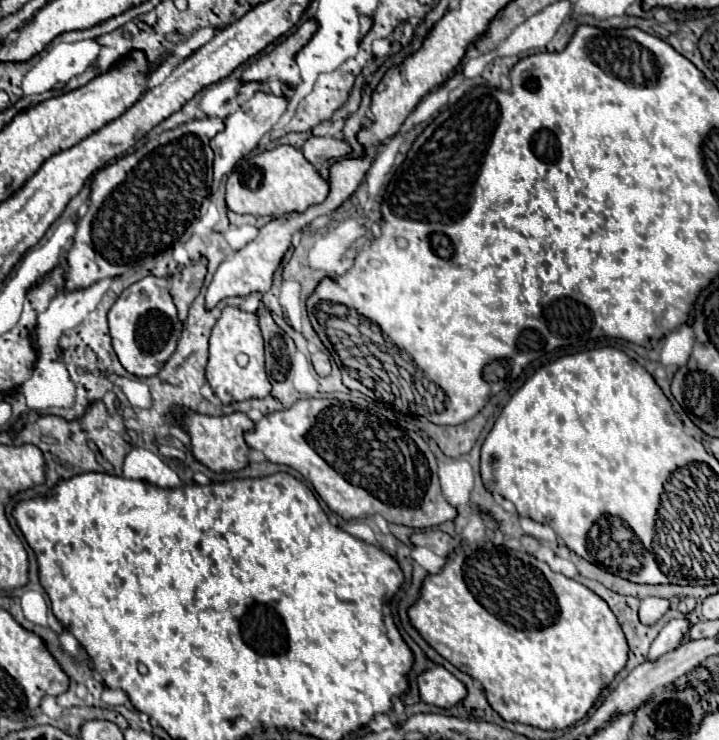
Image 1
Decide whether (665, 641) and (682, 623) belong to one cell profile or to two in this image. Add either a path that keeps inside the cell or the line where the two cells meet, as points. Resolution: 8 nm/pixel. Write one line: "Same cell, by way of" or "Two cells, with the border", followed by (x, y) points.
Same cell, by way of (669, 631)

